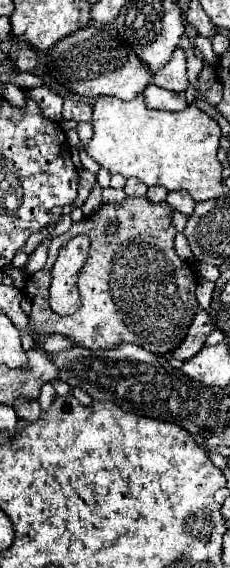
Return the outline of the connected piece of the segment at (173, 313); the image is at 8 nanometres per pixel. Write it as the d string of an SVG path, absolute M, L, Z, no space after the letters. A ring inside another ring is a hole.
M96 183L81 208L86 218L74 222L68 234L52 240L46 266L26 278L24 290L32 300L30 324L42 334L62 334L70 338L74 346L82 348L104 350L130 342L154 354L168 354L184 340L184 332L188 332L188 324L192 324L192 316L196 316L198 308L198 278L190 264L180 260L174 252L174 210L168 202L154 204L146 196L101 206L101 193L102 187ZM112 222L118 222L118 228L106 234ZM78 234L86 234L92 240L88 260L78 274L82 306L72 316L58 316L48 304L50 272L60 248Z

